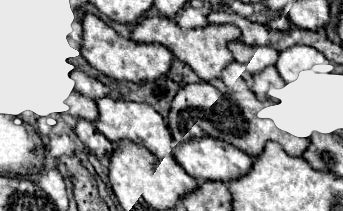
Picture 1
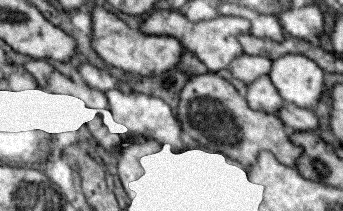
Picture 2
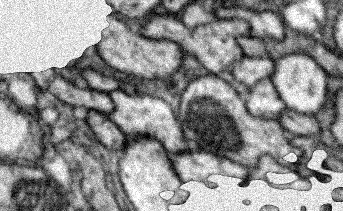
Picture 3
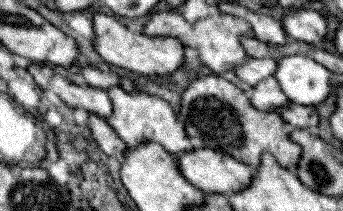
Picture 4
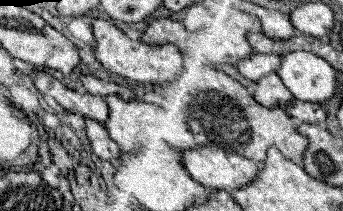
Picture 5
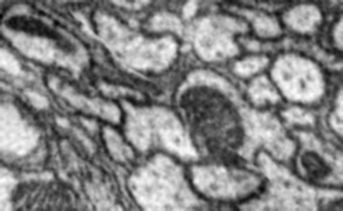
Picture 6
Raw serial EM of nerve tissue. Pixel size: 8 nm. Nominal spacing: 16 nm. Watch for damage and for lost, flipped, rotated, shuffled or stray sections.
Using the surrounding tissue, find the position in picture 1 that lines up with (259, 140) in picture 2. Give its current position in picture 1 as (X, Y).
(267, 131)

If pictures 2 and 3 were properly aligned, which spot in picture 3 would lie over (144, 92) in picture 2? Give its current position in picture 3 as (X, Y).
(147, 93)

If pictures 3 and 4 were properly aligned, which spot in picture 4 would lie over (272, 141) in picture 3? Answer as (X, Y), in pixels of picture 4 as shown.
(271, 134)

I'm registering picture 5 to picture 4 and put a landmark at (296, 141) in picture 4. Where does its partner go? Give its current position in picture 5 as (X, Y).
(302, 134)

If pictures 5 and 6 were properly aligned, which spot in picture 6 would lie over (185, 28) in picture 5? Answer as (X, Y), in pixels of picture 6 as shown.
(182, 18)

